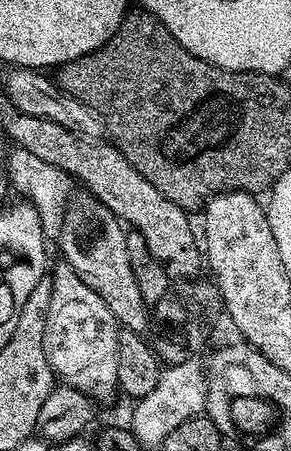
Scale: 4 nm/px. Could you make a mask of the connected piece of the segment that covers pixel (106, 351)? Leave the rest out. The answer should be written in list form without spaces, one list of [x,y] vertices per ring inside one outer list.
[[[57,262],[56,271],[54,266],[50,274],[52,291],[42,332],[42,348],[53,375],[63,385],[88,394],[103,404],[107,398],[118,394],[118,323],[110,308],[106,308],[106,300],[102,300],[90,284],[82,284],[70,263]]]

